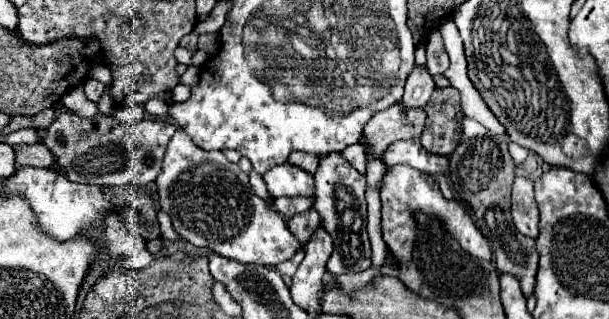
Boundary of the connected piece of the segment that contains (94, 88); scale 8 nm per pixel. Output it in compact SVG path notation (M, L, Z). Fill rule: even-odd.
M88 78L88 82L84 84L84 94L86 94L86 98L92 100L92 102L98 102L100 96L104 94L104 90L106 90L106 84L104 84L104 82L98 82L98 80L94 80L94 78Z

